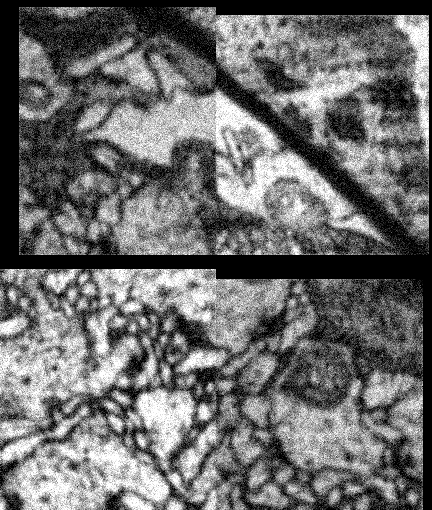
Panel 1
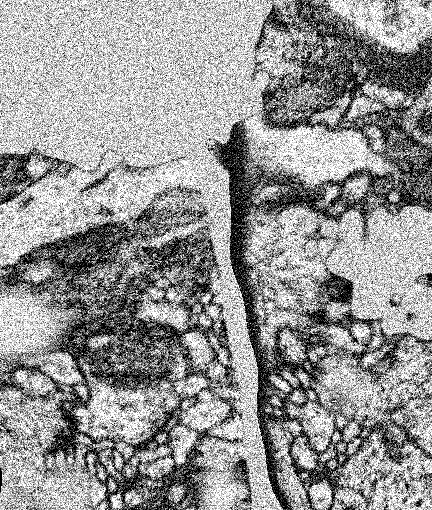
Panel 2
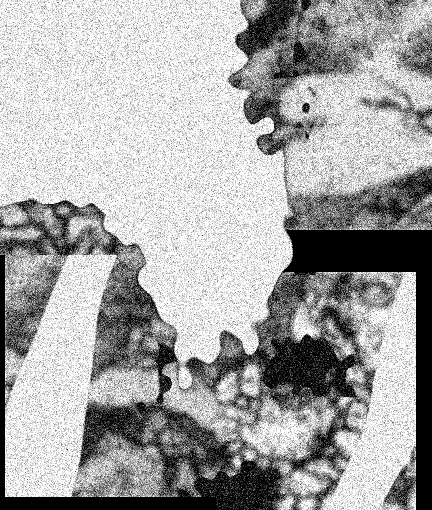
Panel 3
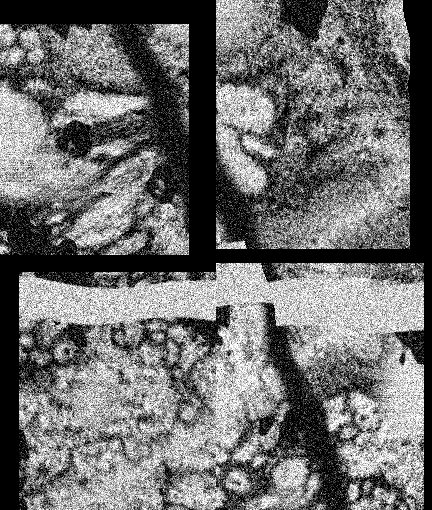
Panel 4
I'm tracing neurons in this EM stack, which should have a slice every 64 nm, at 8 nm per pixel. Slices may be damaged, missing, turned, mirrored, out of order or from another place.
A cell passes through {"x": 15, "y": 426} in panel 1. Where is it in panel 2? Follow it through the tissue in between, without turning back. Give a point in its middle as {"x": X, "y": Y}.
{"x": 390, "y": 508}

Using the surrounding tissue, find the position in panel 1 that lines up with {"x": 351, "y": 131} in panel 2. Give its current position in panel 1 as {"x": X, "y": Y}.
{"x": 129, "y": 96}

